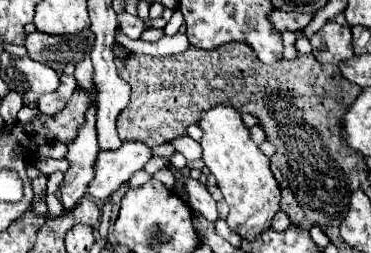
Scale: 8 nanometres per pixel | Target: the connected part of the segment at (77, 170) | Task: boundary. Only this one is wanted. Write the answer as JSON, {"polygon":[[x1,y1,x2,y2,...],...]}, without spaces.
{"polygon":[[92,106,86,112,86,124,80,128,78,138,68,144,66,160,70,162,70,168,66,170,64,180,60,182,60,204,66,212,78,204,78,200,86,194,90,180,94,178,92,164,100,150,94,124,96,124,96,106]]}

